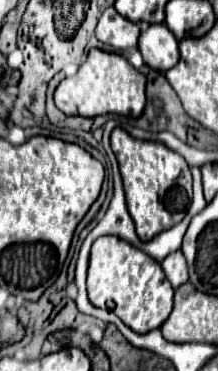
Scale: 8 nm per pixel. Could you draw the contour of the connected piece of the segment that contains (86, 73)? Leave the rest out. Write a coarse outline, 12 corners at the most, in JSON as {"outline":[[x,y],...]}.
{"outline":[[93,48],[55,104],[65,116],[139,118],[145,76]]}

